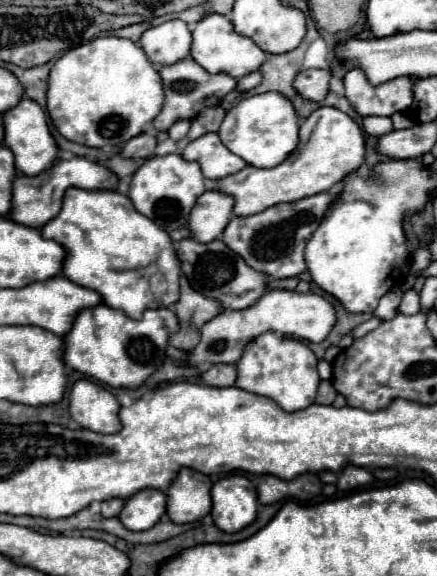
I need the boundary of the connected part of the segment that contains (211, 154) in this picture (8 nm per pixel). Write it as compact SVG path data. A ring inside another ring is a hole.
M204 134L204 136L192 140L186 146L182 158L190 160L190 162L192 160L198 162L204 178L212 178L212 180L220 180L224 176L236 174L238 170L242 170L246 166L246 162L240 156L232 154L222 144L218 134Z

